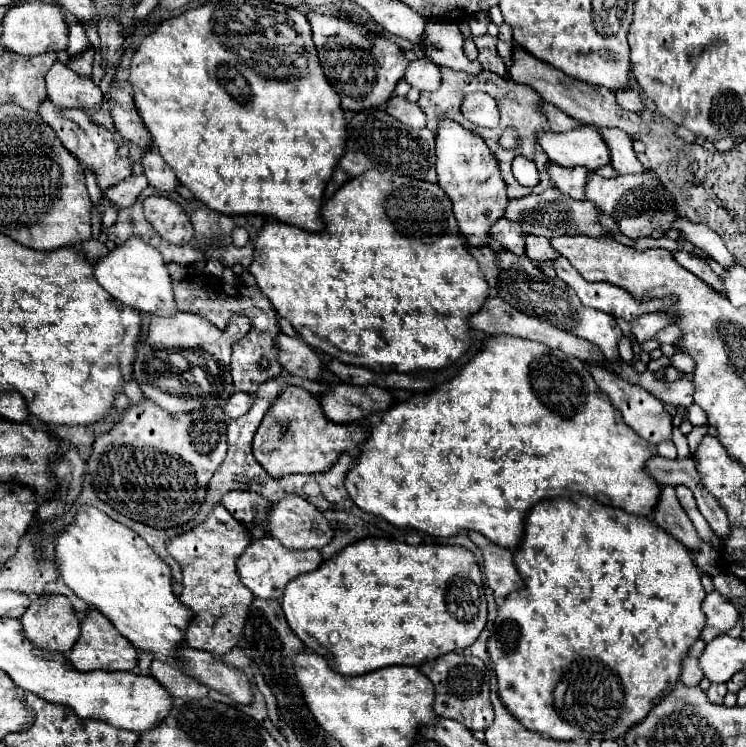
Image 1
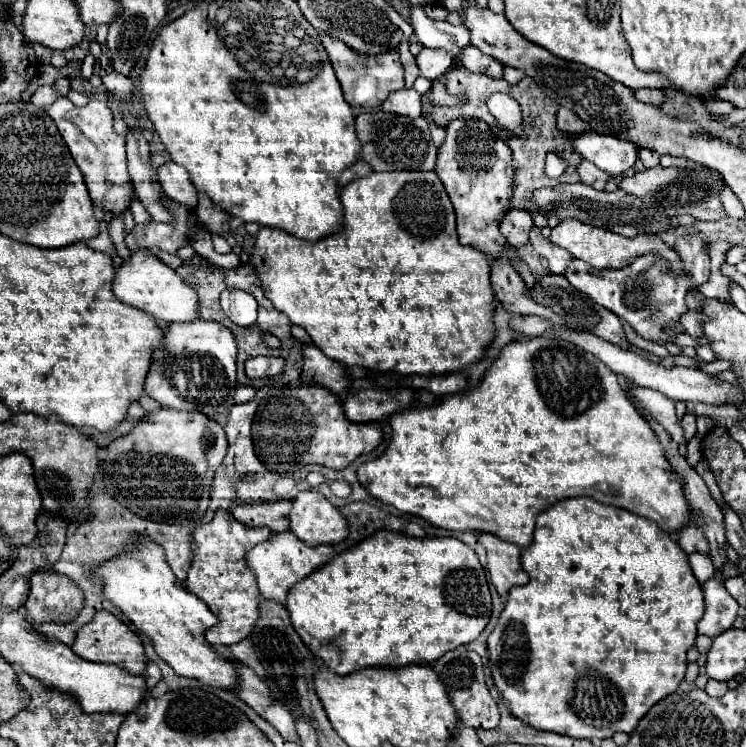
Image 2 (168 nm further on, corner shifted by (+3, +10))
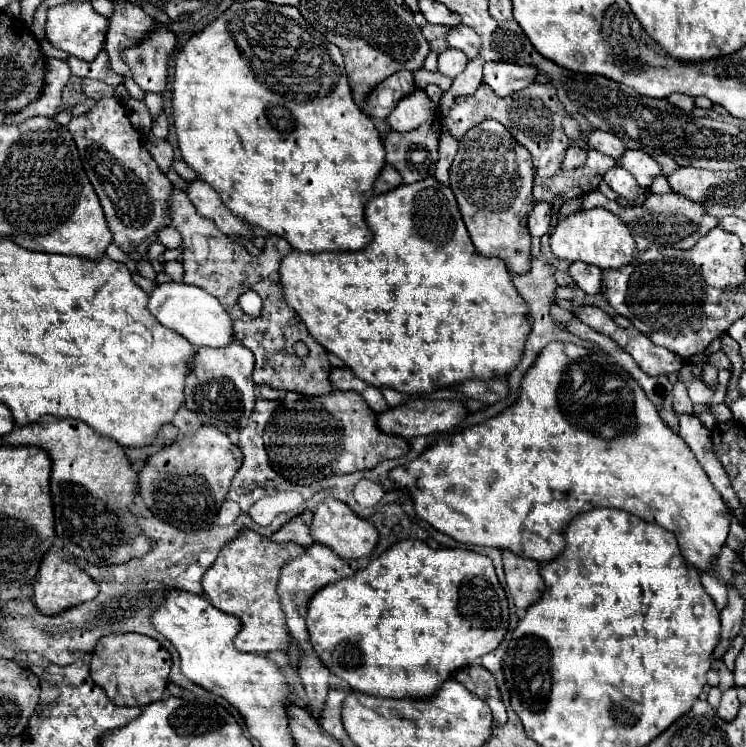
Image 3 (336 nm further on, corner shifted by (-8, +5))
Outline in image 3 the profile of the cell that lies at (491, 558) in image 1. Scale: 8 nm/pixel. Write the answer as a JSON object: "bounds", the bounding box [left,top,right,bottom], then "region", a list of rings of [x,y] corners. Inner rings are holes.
{"bounds":[503,550,545,608],"region":[[[503,550],[505,580],[517,608],[529,608],[543,594],[545,584],[539,576],[539,562]]]}

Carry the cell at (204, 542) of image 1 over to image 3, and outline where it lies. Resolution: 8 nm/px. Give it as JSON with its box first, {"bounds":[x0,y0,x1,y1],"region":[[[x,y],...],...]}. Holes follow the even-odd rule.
{"bounds":[201,528,303,654],"region":[[[243,528],[237,538],[233,538],[221,548],[217,560],[205,572],[201,580],[205,596],[215,608],[225,614],[233,614],[241,620],[241,630],[233,640],[237,650],[265,654],[271,650],[283,650],[287,646],[289,630],[275,586],[281,566],[301,552],[303,550],[297,544],[277,544],[249,528]]]}

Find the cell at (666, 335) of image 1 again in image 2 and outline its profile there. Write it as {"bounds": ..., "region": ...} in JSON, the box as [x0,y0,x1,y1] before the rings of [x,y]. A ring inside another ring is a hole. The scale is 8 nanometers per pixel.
{"bounds":[682,309,708,339],"region":[[[694,309],[694,311],[688,311],[686,317],[682,319],[682,327],[686,329],[688,335],[700,339],[704,337],[704,331],[702,331],[702,325],[708,321],[708,315],[704,315],[700,309]]]}

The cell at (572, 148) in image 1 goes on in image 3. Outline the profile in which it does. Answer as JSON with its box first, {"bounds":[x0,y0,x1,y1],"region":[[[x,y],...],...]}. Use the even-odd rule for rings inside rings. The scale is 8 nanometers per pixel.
{"bounds":[619,150,663,188],"region":[[[625,150],[619,158],[619,166],[629,170],[631,176],[635,176],[635,180],[643,188],[649,188],[653,178],[663,172],[661,166],[655,162],[655,158],[651,158],[643,150]]]}

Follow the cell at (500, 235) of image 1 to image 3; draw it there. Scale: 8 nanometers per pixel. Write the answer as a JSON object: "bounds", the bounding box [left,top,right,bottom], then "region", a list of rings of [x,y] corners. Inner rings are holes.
{"bounds":[527,202,551,238],"region":[[[537,202],[527,218],[527,228],[531,238],[541,238],[543,234],[547,234],[549,222],[551,222],[551,206],[547,202]]]}

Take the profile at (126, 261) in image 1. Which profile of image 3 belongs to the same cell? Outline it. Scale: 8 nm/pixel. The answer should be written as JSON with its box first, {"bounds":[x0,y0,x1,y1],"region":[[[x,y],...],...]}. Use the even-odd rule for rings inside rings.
{"bounds":[147,282,235,348],"region":[[[161,282],[155,284],[155,288],[149,292],[149,302],[147,302],[149,312],[167,328],[175,330],[183,338],[187,338],[195,348],[199,346],[227,346],[235,334],[233,334],[233,324],[225,308],[215,300],[211,294],[207,294],[199,286],[183,284],[183,282]]]}

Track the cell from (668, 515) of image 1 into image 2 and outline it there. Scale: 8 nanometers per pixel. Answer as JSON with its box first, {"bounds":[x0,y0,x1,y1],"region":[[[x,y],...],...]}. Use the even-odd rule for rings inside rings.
{"bounds":[676,527,708,555],"region":[[[686,527],[676,535],[678,545],[684,549],[684,553],[704,553],[708,555],[708,539],[702,531],[698,531],[696,527]]]}

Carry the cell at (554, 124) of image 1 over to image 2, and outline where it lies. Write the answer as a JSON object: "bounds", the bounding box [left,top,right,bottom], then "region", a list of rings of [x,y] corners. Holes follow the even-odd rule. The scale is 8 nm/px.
{"bounds":[558,107,592,135],"region":[[[566,107],[558,109],[558,129],[564,133],[578,133],[578,135],[592,131],[592,127],[586,121],[582,121],[576,113],[572,113]]]}

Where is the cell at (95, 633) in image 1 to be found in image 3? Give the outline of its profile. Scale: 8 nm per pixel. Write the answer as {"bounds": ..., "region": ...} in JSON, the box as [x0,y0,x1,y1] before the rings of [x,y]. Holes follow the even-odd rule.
{"bounds":[89,634,171,708],"region":[[[107,634],[107,638],[99,638],[91,654],[89,668],[93,682],[105,690],[111,702],[143,708],[163,698],[169,682],[171,656],[155,638],[143,634]]]}

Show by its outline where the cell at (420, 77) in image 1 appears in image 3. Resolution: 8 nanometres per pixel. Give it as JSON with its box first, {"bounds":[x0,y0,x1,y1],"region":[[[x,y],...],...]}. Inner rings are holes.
{"bounds":[437,50,467,78],"region":[[[445,50],[439,54],[439,62],[437,62],[437,70],[443,74],[443,76],[449,76],[449,78],[455,78],[459,72],[465,70],[465,64],[467,64],[467,56],[459,50]]]}

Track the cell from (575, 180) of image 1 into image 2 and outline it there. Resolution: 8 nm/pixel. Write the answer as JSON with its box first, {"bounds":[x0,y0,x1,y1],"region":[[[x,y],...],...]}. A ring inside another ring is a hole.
{"bounds":[578,159,610,191],"region":[[[582,159],[580,167],[578,167],[578,175],[580,175],[582,183],[586,183],[586,185],[598,189],[598,191],[602,191],[602,189],[606,187],[608,179],[610,179],[608,173],[604,173],[602,169],[598,169],[596,165],[592,165],[592,163],[586,161],[586,159]]]}

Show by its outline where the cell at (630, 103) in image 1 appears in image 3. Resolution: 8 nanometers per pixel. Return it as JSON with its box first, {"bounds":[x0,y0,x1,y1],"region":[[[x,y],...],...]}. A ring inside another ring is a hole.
{"bounds":[667,94,693,112],"region":[[[671,94],[671,96],[667,96],[667,100],[673,104],[673,106],[677,106],[677,108],[681,108],[681,110],[685,110],[685,112],[691,112],[693,110],[693,100],[689,98],[689,96],[685,96],[685,94]]]}

